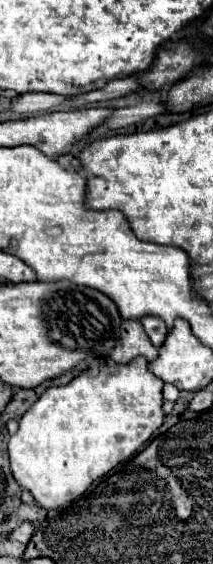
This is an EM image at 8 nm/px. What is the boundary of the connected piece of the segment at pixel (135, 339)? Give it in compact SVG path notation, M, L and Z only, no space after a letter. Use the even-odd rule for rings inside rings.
M123 321L121 325L121 339L115 345L111 359L125 365L131 363L135 357L145 357L147 361L157 359L159 351L151 345L149 337L143 331L143 325L137 321Z

